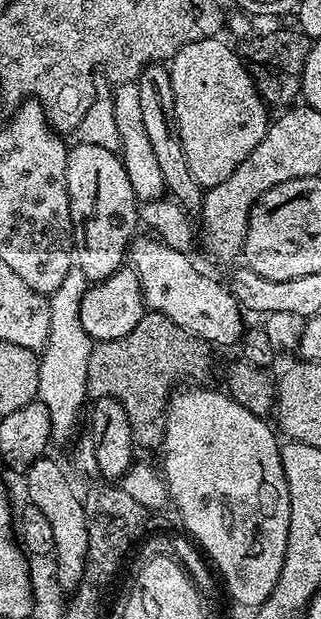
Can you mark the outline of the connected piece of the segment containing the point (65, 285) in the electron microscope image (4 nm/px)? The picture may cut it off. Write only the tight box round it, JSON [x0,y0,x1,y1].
[38,267,93,441]

